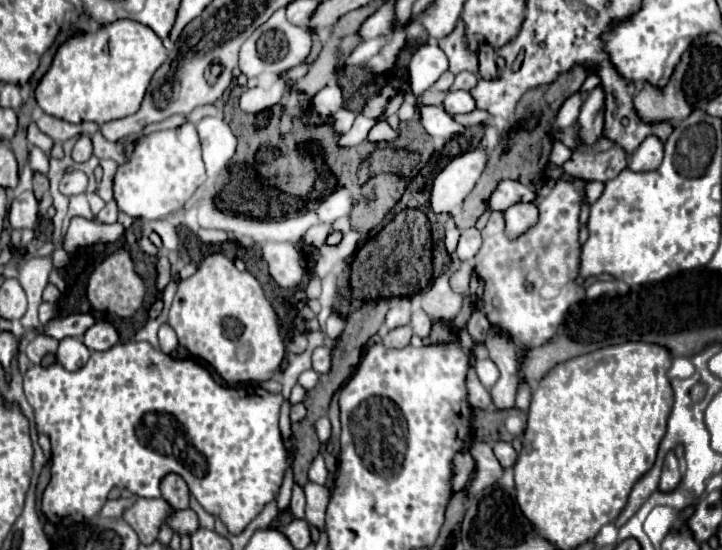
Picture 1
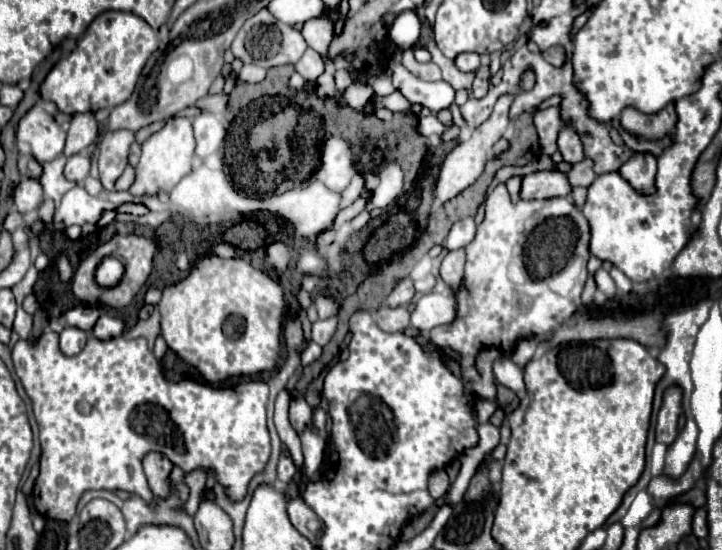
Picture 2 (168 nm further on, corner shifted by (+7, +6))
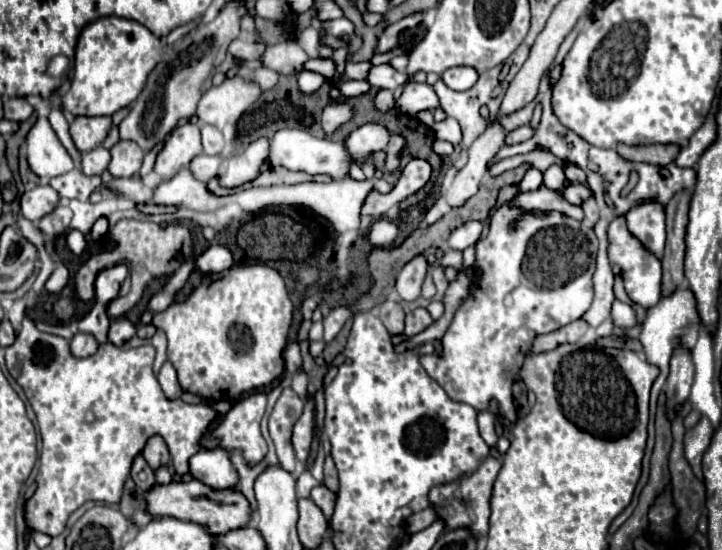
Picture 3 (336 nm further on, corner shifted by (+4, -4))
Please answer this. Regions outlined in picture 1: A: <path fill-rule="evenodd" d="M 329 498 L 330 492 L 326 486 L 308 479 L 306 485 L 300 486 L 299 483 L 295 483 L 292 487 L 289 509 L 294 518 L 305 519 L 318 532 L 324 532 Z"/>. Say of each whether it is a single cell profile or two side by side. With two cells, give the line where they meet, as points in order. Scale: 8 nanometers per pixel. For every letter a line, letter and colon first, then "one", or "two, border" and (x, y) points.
A: two, border (303, 486), (305, 502), (305, 518)

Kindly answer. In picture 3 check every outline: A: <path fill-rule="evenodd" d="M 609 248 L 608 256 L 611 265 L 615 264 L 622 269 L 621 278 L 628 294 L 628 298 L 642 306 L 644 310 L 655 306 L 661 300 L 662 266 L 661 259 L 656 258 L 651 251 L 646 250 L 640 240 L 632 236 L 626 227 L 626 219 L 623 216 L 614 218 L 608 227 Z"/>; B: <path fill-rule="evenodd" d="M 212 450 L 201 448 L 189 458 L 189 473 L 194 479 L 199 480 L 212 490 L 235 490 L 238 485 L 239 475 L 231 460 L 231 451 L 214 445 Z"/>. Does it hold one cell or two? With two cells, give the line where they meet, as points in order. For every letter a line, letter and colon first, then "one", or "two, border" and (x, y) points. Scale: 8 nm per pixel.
A: one
B: one

